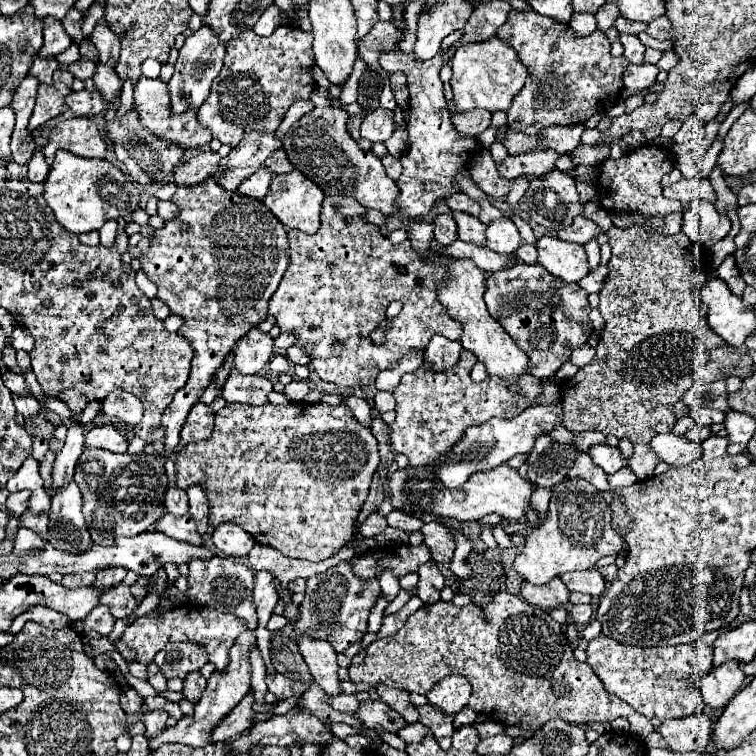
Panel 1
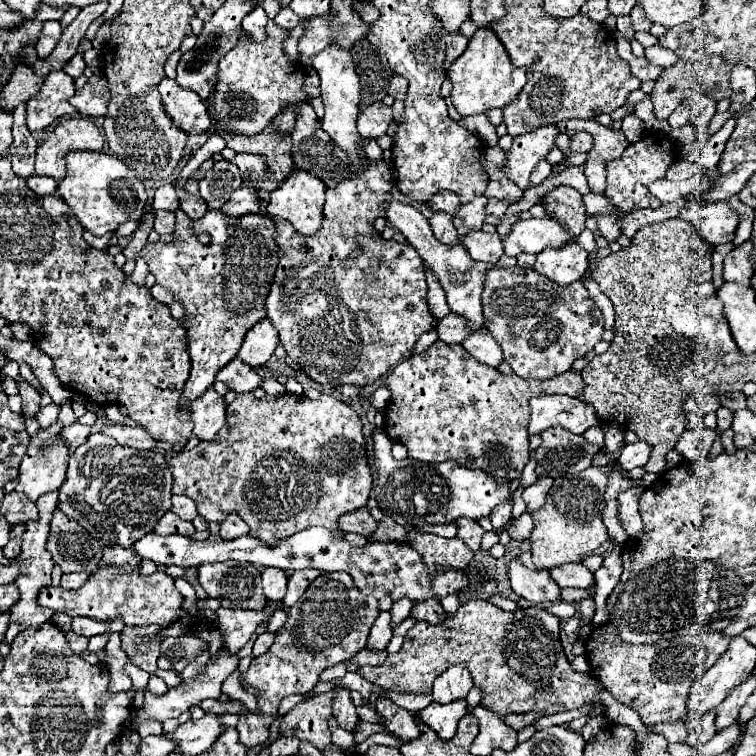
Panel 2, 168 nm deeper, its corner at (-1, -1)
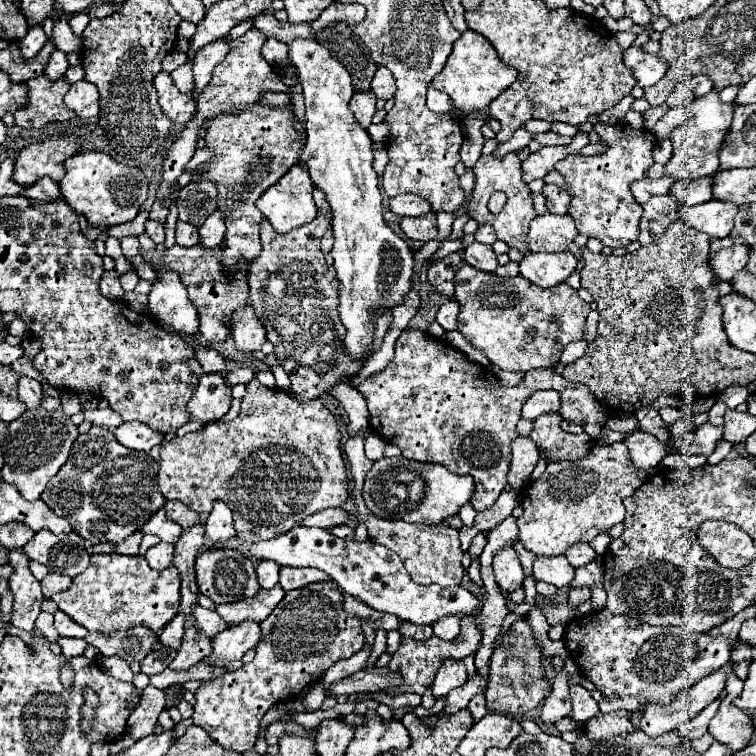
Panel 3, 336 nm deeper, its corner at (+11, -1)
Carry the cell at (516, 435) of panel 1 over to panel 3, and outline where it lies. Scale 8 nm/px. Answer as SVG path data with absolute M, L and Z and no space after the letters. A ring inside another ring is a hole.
M540 390L528 398L528 402L522 406L522 418L536 420L542 414L558 412L560 410L560 396L556 390Z

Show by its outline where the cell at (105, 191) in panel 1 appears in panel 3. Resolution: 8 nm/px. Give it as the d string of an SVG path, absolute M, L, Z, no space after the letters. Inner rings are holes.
M98 150L78 152L68 158L64 166L66 176L60 182L62 196L78 214L84 214L92 226L124 224L138 216L148 196L148 178L138 166L128 166Z

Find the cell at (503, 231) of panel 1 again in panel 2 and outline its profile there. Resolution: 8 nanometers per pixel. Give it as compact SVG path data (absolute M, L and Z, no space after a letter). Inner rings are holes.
M552 218L544 220L518 220L502 240L506 256L518 256L522 252L538 254L546 246L564 246L572 236Z

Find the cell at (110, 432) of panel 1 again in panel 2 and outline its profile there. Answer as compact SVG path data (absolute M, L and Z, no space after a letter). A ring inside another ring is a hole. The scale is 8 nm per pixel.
M110 424L110 426L104 426L100 432L116 438L116 442L120 446L130 446L136 450L152 450L154 448L154 438L142 426L132 428L128 424Z

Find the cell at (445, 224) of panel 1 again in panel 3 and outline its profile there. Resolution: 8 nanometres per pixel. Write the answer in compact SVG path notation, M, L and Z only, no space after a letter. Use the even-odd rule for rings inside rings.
M428 212L416 218L402 218L400 220L400 228L402 232L410 238L410 240L422 240L422 242L430 242L436 238L438 230L436 230L436 214Z

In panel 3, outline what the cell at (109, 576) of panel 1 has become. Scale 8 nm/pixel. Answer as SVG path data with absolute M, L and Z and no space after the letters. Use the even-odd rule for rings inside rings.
M138 530L136 534L130 534L128 538L124 538L124 542L104 542L100 546L94 546L94 552L118 552L118 554L128 554L128 556L136 556L138 548L140 548L140 540L142 540L142 532Z

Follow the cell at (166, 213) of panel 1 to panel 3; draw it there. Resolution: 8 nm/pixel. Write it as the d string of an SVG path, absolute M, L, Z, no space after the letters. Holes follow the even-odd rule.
M148 220L146 222L146 234L156 242L156 244L162 244L164 242L164 226L156 220Z

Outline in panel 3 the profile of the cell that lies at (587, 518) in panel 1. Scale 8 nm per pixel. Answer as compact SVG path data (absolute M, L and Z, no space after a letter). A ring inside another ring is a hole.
M618 440L614 444L592 444L590 452L576 462L548 462L544 474L528 482L522 488L522 508L524 514L518 518L518 540L524 544L526 550L534 552L536 556L556 556L564 554L568 546L576 542L590 542L600 532L608 532L612 526L624 522L624 504L622 500L630 496L648 476L652 476L656 470L636 470L632 462L628 462L628 448L624 446L624 440Z

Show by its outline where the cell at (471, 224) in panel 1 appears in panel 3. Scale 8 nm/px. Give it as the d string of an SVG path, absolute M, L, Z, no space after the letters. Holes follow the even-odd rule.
M470 244L464 252L462 252L462 258L464 262L468 262L470 266L474 266L476 270L482 270L482 272L494 272L498 268L498 260L496 260L496 254L492 250L492 246L486 246L486 244Z

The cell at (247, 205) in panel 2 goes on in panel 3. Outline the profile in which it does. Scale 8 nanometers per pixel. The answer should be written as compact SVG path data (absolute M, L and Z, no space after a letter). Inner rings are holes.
M216 210L212 216L208 216L208 220L204 222L204 226L200 228L200 244L210 250L210 248L216 248L222 244L224 240L224 220L222 220L222 214Z

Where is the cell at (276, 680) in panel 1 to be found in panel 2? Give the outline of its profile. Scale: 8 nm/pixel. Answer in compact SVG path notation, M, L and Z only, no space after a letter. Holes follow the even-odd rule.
M322 572L320 578L316 578L316 582L312 582L312 586L308 586L308 590L300 596L300 600L288 610L288 620L276 632L276 640L268 648L268 652L254 658L250 668L244 672L244 680L250 686L258 688L262 694L258 696L260 716L256 716L252 712L244 712L246 718L242 718L240 724L236 726L236 730L240 732L240 742L244 742L246 746L264 744L268 740L268 726L272 724L272 720L278 714L280 700L290 694L310 692L318 684L318 676L324 672L324 668L344 662L344 660L352 658L358 650L362 650L368 642L368 630L372 628L372 622L376 620L378 612L380 612L378 600L368 598L366 594L360 594L360 590L356 590L356 586L352 584L352 580L346 572Z

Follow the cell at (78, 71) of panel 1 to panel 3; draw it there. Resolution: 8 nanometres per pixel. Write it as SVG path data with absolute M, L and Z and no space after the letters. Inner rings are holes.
M54 50L46 68L44 68L44 76L48 76L48 80L58 80L64 76L68 68L68 60L66 60L66 54L60 52L60 50Z

